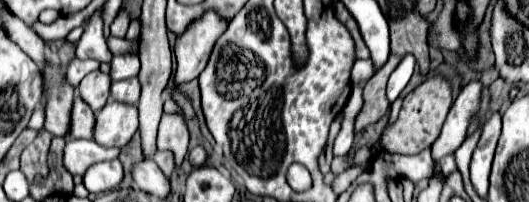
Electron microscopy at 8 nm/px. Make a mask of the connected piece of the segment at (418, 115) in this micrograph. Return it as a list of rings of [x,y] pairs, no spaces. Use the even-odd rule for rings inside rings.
[[[444,75],[428,77],[422,85],[418,85],[412,93],[408,93],[404,97],[398,121],[382,135],[382,147],[388,153],[400,153],[400,155],[416,155],[416,153],[432,147],[442,131],[442,125],[452,107],[452,101],[454,99],[452,99],[450,79]]]

